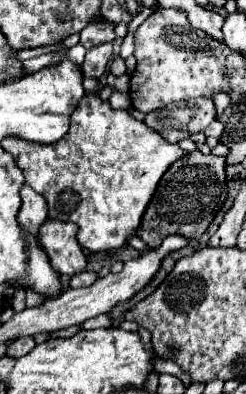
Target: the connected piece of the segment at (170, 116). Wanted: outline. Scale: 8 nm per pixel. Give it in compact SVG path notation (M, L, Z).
M205 97L167 105L145 115L145 123L159 135L163 135L169 143L177 143L181 139L191 137L193 133L203 131L213 119L215 103Z

